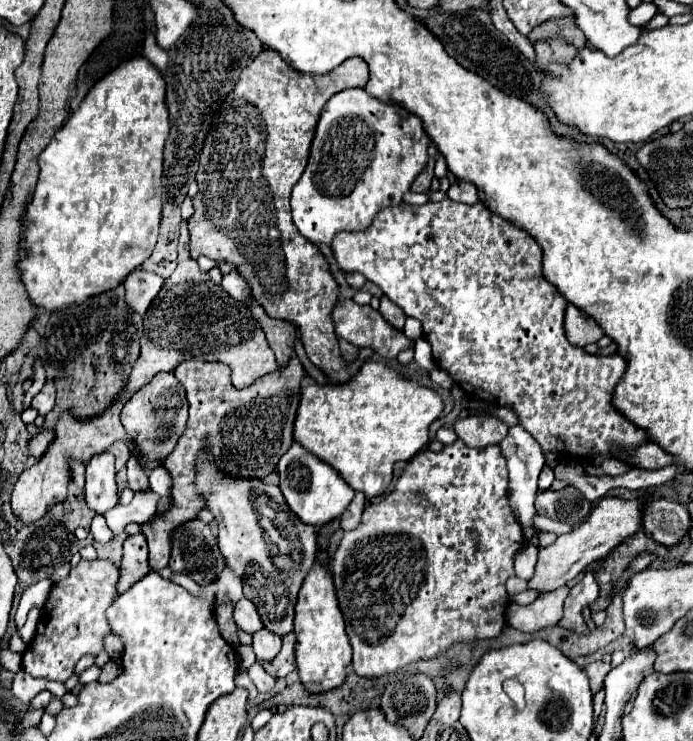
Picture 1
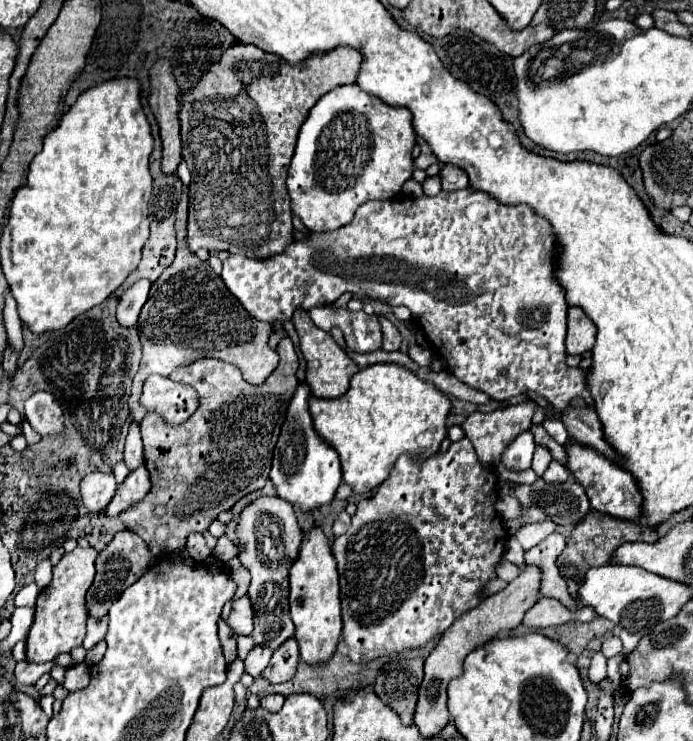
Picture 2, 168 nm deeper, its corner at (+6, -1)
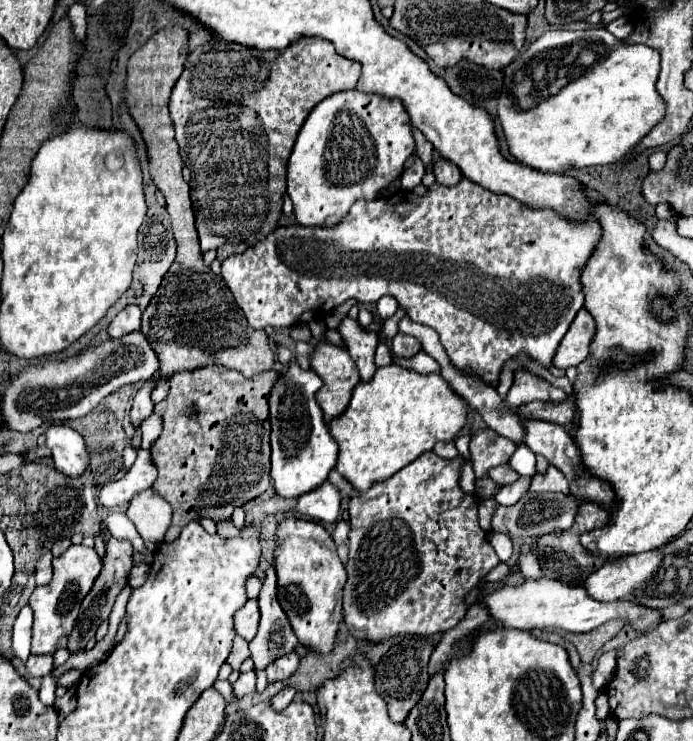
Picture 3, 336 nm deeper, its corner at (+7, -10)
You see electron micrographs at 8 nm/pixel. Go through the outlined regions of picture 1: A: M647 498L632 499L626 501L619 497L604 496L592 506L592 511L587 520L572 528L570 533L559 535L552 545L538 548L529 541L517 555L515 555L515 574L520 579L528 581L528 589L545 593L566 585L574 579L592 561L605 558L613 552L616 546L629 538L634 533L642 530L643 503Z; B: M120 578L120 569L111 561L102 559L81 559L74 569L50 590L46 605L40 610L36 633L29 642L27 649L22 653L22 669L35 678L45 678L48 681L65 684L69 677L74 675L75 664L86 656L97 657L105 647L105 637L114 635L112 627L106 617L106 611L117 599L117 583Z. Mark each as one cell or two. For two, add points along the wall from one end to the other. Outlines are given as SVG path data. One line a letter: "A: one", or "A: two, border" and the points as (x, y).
A: two, border (539, 548), (536, 554), (534, 573), (528, 580)
B: one

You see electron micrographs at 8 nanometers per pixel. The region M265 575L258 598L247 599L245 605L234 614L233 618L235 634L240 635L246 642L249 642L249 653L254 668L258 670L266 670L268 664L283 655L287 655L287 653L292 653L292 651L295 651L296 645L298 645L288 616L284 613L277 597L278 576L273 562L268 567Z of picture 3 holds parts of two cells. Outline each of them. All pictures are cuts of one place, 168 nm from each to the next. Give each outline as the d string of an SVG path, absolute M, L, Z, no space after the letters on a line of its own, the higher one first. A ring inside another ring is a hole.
M273 562L268 567L265 575L257 598L260 612L259 629L256 632L256 636L249 642L249 653L253 660L254 668L258 670L266 670L268 664L283 655L287 655L287 653L292 653L292 651L295 651L296 645L298 645L288 616L284 613L277 597L278 576L276 575L275 564Z
M247 599L239 611L234 614L233 624L235 634L250 642L259 629L260 612L257 599Z

